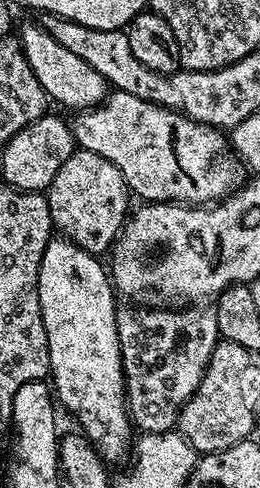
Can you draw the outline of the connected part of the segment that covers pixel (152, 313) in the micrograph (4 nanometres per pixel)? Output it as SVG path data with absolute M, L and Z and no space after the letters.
M190 305L187 311L139 307L142 307L139 311L123 310L121 322L130 327L137 323L154 323L154 335L119 334L122 372L126 378L126 405L130 422L139 432L162 434L175 430L178 414L192 393L196 393L208 361L220 342L216 313L210 305Z

